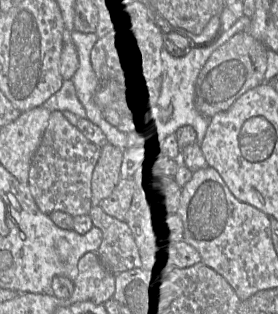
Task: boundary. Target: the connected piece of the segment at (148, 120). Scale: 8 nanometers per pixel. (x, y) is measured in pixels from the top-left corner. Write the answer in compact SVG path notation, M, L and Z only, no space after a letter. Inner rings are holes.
M242 16L228 29L221 33L220 39L211 47L205 49L192 49L182 57L174 57L167 51L161 51L161 75L162 89L156 104L143 113L138 113L133 118L136 126L126 133L128 142L135 143L141 147L160 147L162 142L169 137L175 136L176 131L184 126L190 125L196 132L196 142L201 145L209 119L200 114L194 103L195 85L198 75L207 62L210 55L222 44L229 41L235 34L244 32L250 26L251 18Z

